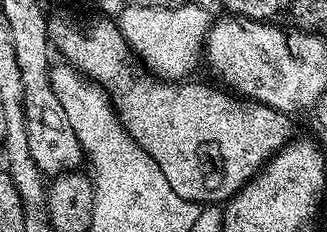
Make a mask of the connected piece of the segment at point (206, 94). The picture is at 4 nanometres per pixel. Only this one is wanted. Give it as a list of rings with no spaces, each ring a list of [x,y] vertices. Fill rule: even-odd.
[[[56,16],[53,20],[51,17],[46,25],[51,47],[60,51],[59,55],[67,60],[71,68],[107,93],[128,137],[142,146],[142,150],[146,150],[146,154],[150,154],[154,162],[158,162],[167,181],[182,198],[190,199],[201,206],[216,206],[231,200],[240,191],[240,187],[248,183],[293,135],[292,124],[288,121],[291,120],[289,113],[275,112],[270,106],[241,98],[223,87],[220,89],[211,88],[208,84],[195,84],[188,80],[192,78],[177,82],[172,78],[147,80],[140,76],[135,80],[132,77],[134,53],[120,33],[119,23],[115,19],[79,24],[68,16]]]

